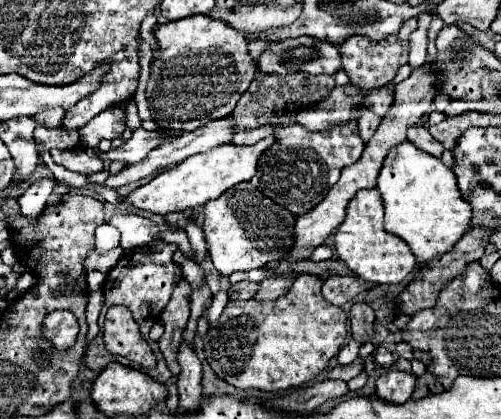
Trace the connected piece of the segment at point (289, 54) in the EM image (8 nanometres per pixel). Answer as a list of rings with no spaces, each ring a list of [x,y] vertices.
[[[298,37],[280,43],[270,43],[256,61],[260,73],[286,75],[294,71],[306,71],[310,75],[334,75],[340,65],[338,47],[318,39]]]

